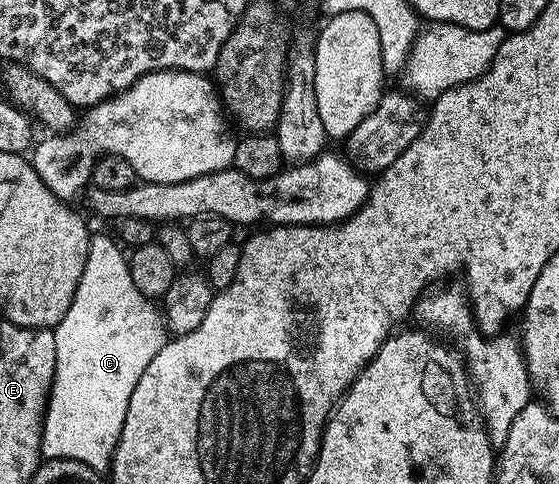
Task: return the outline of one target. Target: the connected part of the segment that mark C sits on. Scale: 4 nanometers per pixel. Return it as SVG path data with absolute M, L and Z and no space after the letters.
M101 232L92 233L90 238L89 252L86 255L85 268L82 271L81 282L78 283L74 292L73 302L70 303L69 310L66 311L65 318L61 320L54 331L54 358L55 372L54 382L51 384L51 391L48 393L47 406L44 411L43 436L42 436L42 457L48 460L75 457L86 464L97 465L108 463L114 455L115 448L119 444L121 430L124 428L125 414L128 412L129 399L132 398L133 390L136 389L137 382L141 380L142 374L148 369L150 362L158 355L161 344L158 344L157 330L155 328L155 312L151 306L152 301L137 290L133 283L130 270L130 263L126 255L122 254L120 248L114 240L107 234Z

